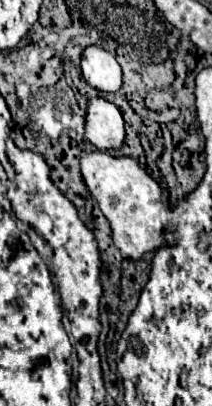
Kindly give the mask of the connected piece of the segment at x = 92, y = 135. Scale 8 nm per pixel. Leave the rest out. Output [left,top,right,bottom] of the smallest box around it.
[84,97,126,151]

